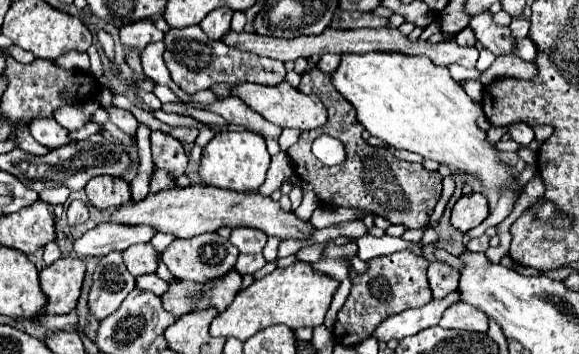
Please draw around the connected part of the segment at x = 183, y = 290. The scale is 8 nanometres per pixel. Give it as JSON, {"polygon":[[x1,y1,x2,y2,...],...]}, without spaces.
{"polygon":[[234,269,220,279,206,283,172,281,168,285,168,291,162,295,162,307,176,319,180,319,186,313,210,307,222,313,234,301,240,287,242,287,242,275]]}

